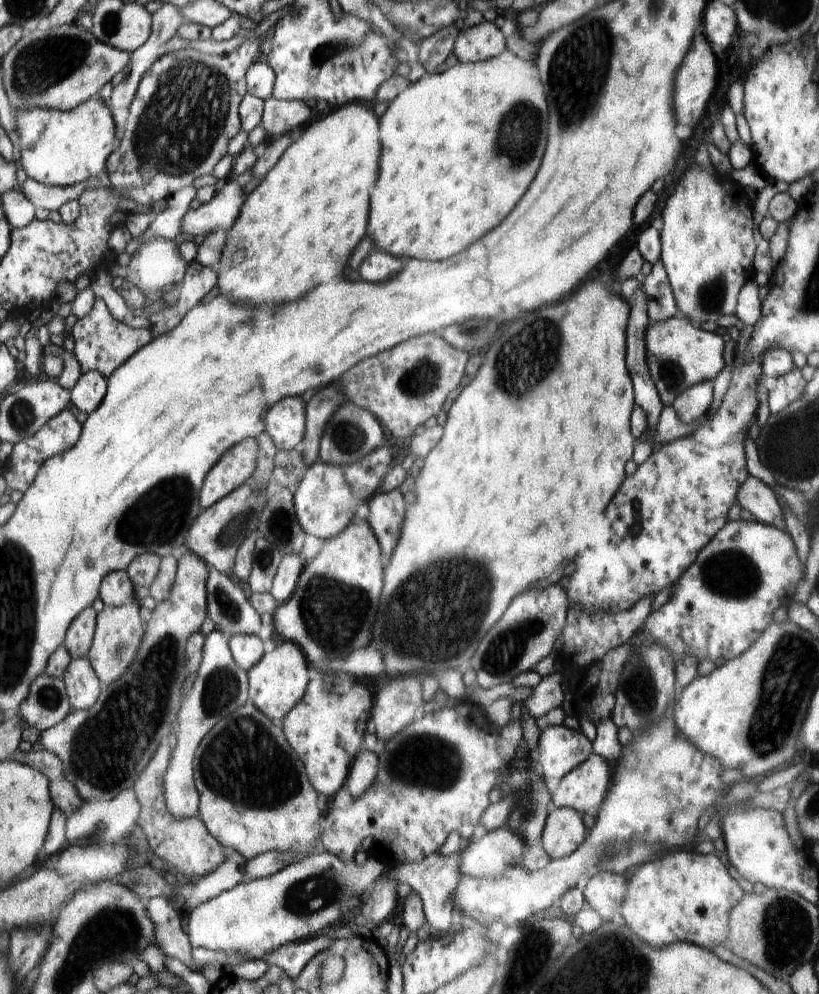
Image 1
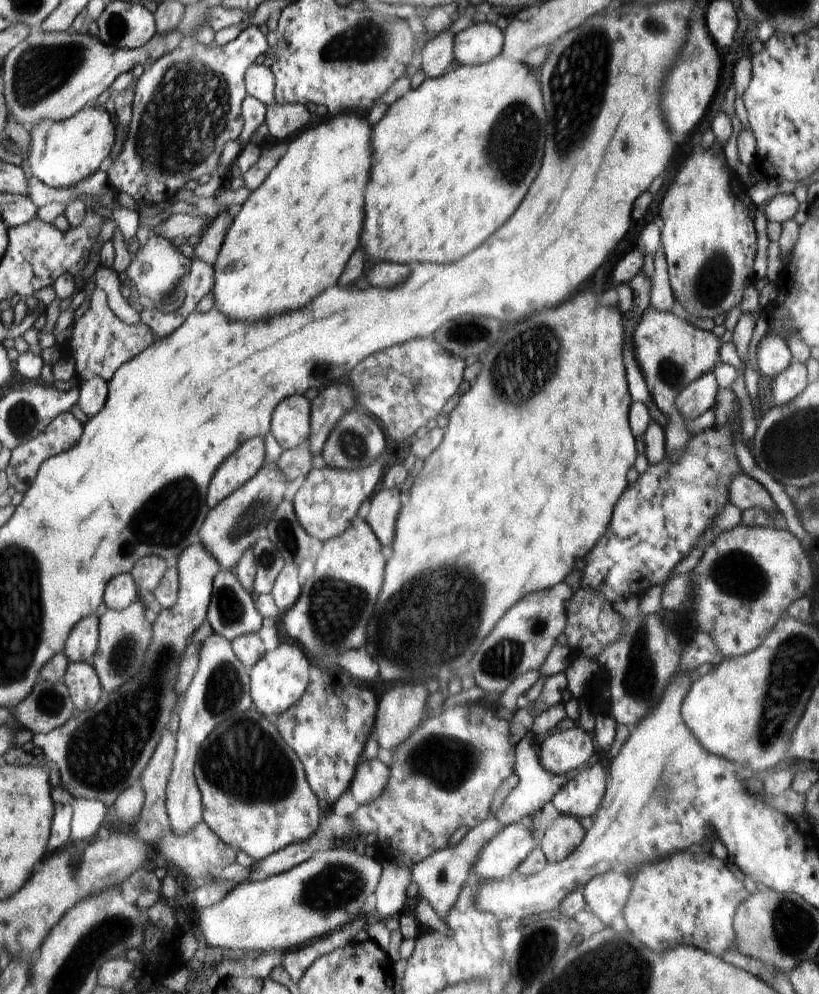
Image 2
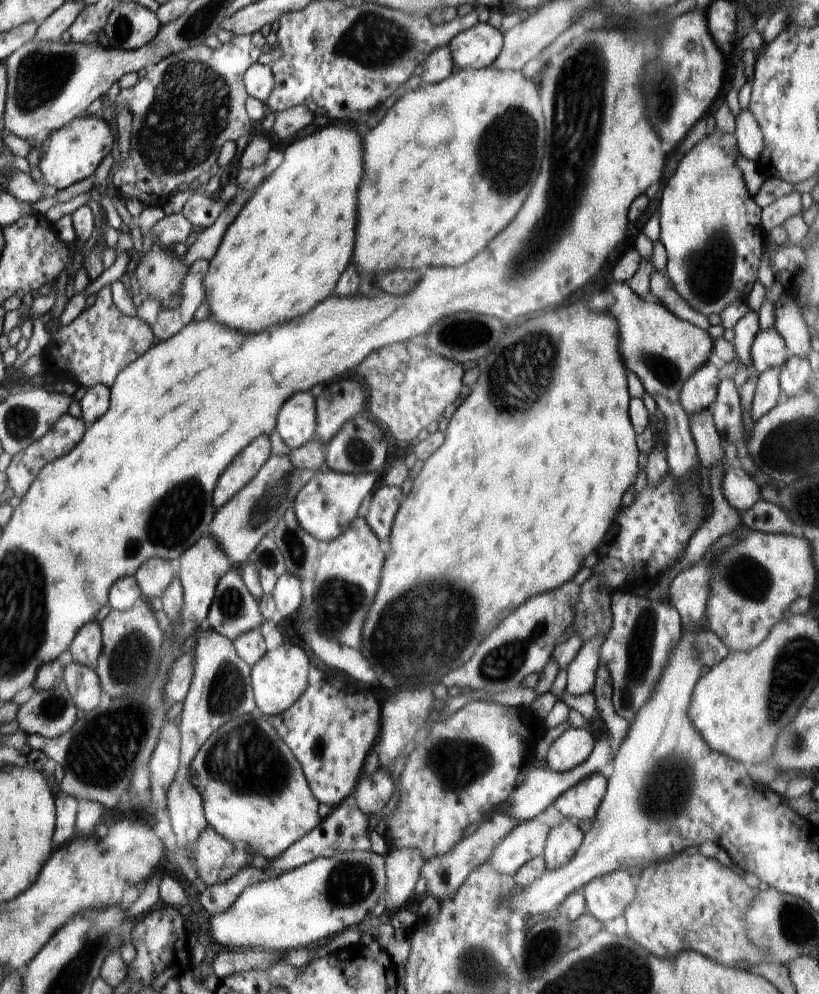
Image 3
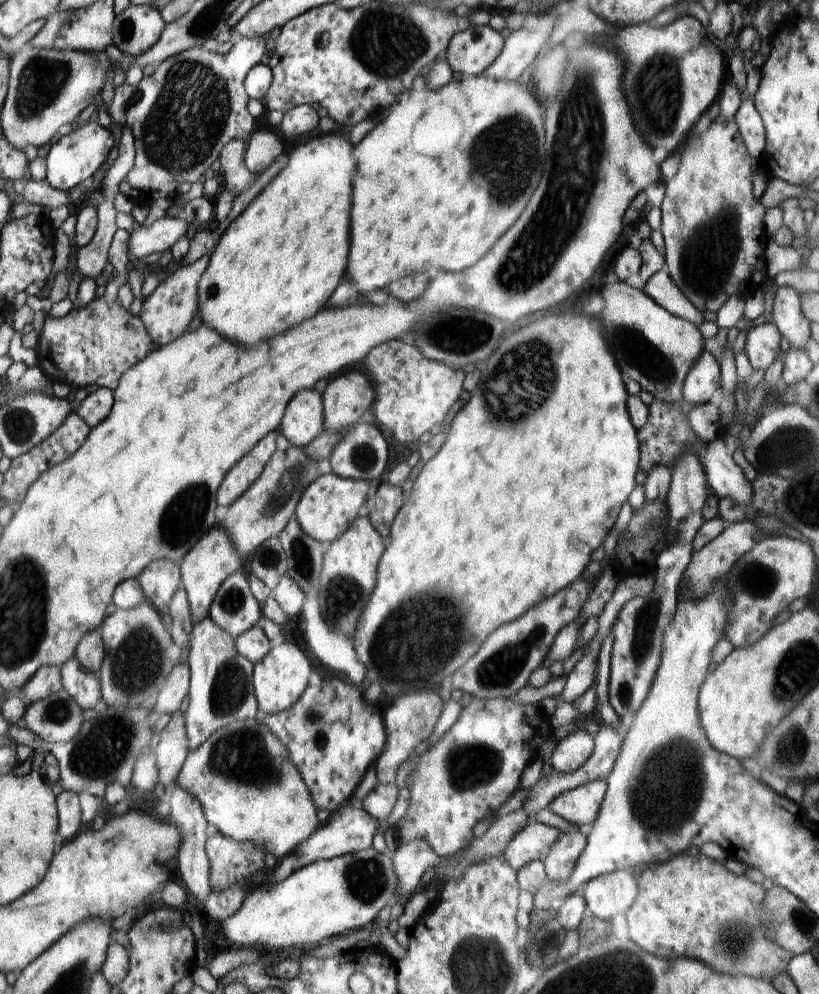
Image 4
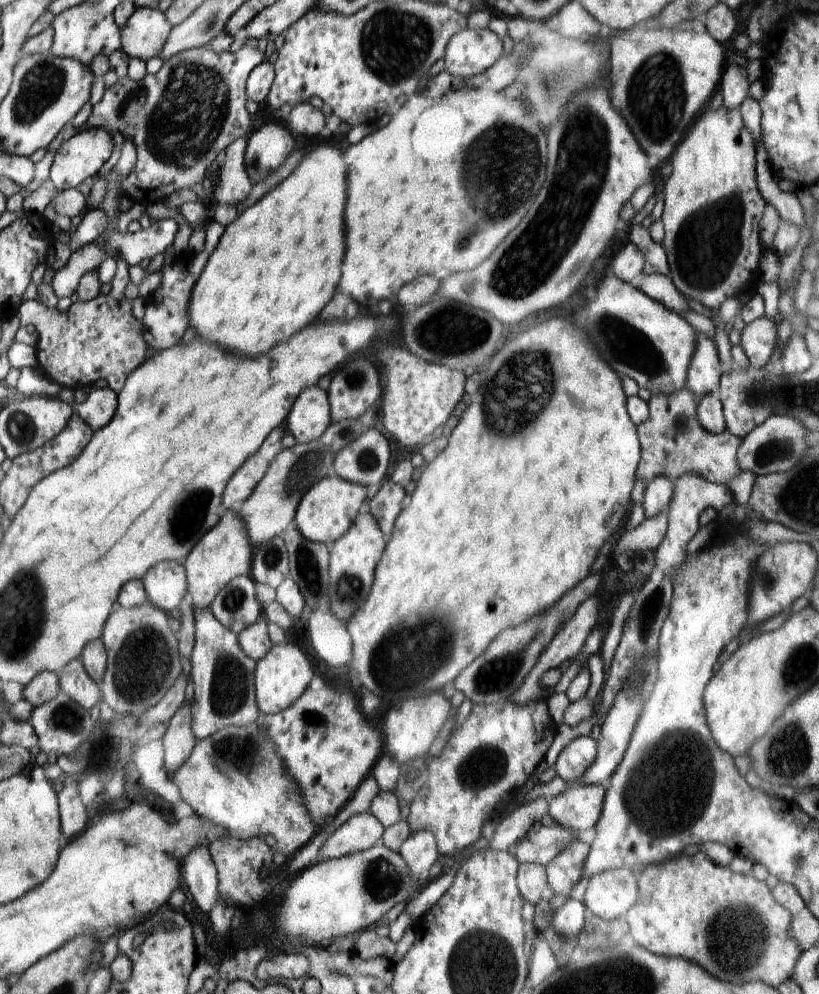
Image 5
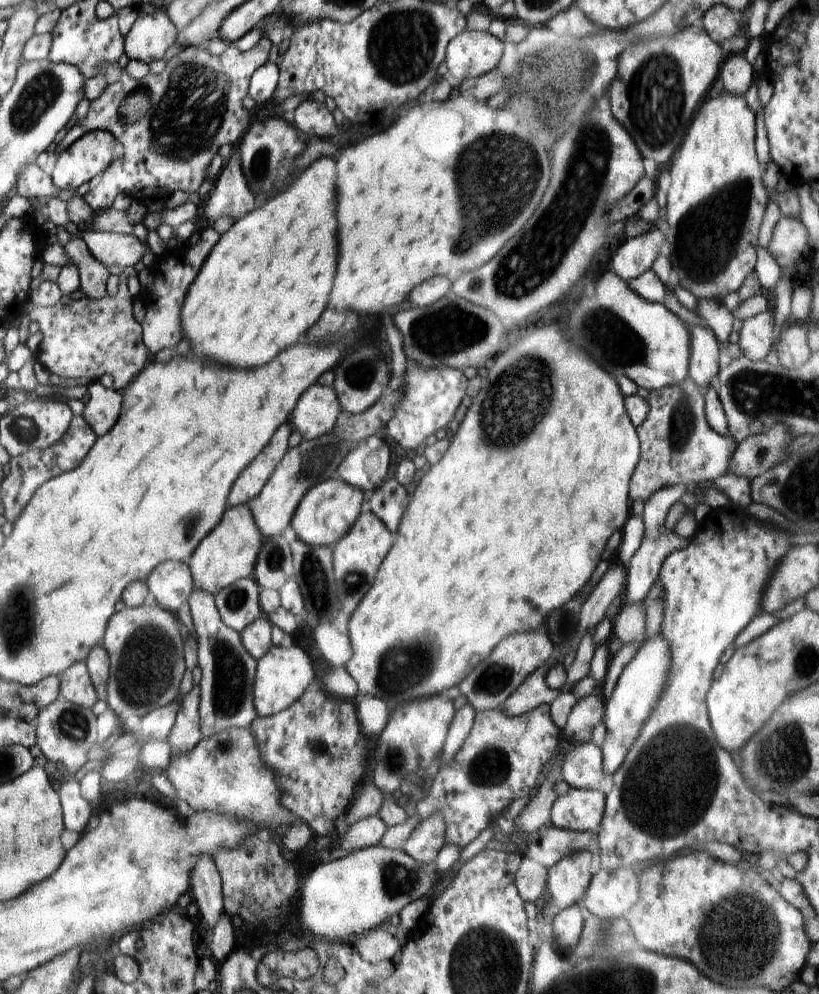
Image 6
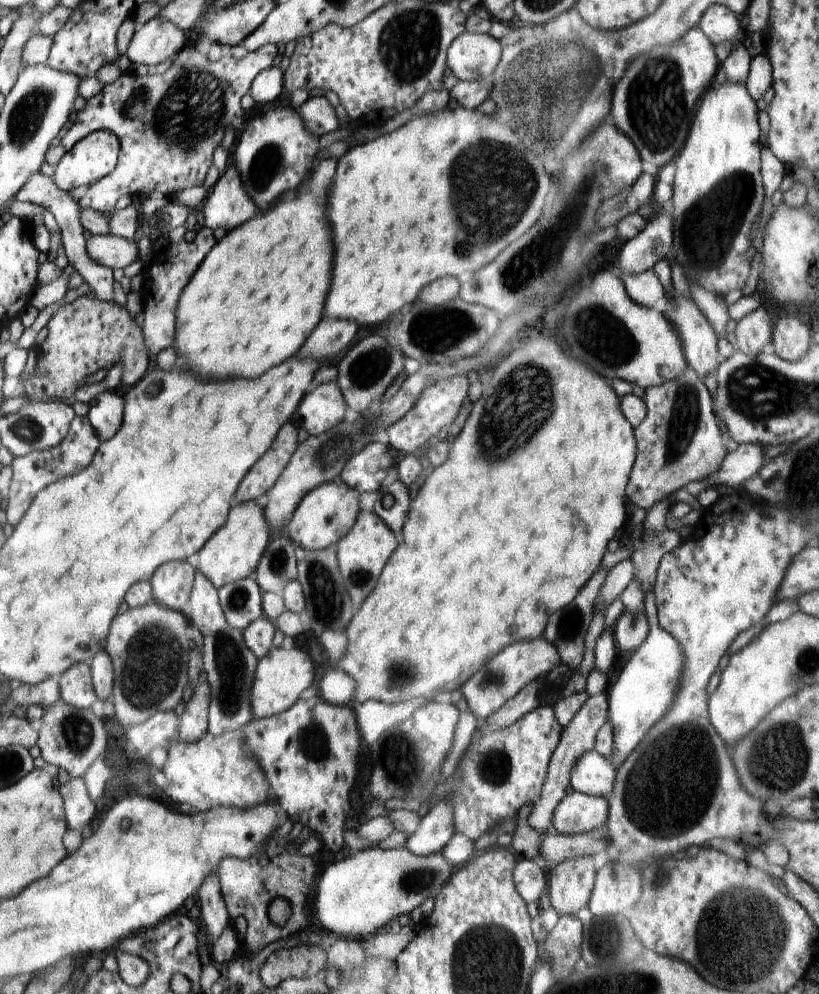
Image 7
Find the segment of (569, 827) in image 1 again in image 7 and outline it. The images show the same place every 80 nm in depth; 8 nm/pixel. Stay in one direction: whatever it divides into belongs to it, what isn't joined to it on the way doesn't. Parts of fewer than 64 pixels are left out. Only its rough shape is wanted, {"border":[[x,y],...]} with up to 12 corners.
{"border":[[578,857],[546,872],[546,893],[559,916],[588,906],[594,859]]}

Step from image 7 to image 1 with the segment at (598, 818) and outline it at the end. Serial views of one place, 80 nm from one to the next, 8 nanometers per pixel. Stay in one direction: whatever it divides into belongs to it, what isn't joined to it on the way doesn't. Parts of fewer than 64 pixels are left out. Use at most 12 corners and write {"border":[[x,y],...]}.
{"border":[[593,752],[551,793],[556,809],[596,817],[611,782]]}

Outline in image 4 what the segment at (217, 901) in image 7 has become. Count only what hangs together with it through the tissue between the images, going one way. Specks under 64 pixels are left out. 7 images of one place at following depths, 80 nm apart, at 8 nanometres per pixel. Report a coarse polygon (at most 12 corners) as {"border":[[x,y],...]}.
{"border":[[175,784],[170,820],[181,832],[180,876],[199,904],[210,892],[208,823],[193,794]]}

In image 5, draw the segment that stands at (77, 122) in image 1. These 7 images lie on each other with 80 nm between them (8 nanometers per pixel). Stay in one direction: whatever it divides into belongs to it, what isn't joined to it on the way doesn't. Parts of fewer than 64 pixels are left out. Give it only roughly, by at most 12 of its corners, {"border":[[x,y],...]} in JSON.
{"border":[[102,127],[67,135],[49,177],[59,191],[100,172],[112,154]]}

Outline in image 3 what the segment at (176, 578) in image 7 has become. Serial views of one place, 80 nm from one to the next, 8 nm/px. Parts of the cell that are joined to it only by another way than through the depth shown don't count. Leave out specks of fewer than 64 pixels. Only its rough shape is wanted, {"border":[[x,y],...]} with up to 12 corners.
{"border":[[148,559],[134,578],[143,598],[163,598],[174,579],[170,562]]}

